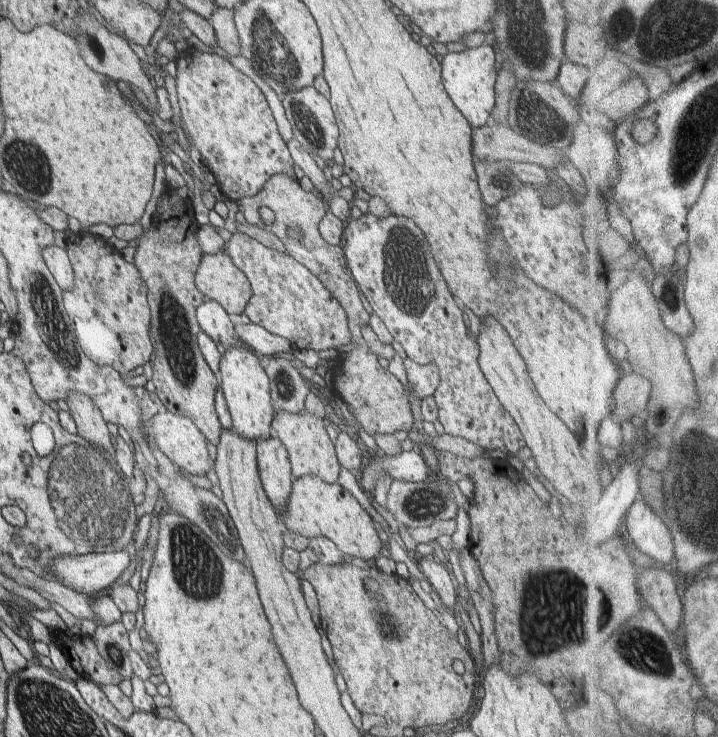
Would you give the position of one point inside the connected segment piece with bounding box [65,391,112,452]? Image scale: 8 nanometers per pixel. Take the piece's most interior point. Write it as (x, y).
(88, 418)

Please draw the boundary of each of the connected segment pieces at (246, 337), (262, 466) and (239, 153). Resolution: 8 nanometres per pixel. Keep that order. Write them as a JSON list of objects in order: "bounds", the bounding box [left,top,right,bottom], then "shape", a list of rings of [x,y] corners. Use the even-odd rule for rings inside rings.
[{"bounds":[235,323,298,357],"shape":[[[254,323],[237,325],[235,331],[244,342],[243,344],[257,353],[259,357],[263,355],[292,356],[293,352],[298,349],[291,340],[272,334]]]},{"bounds":[256,436,293,512],"shape":[[[276,436],[256,440],[257,467],[264,490],[276,512],[283,511],[289,497],[293,474],[288,449]]]},{"bounds":[176,46,296,200],"shape":[[[190,46],[184,54],[181,54],[177,60],[177,76],[176,86],[177,86],[177,95],[178,95],[178,106],[180,107],[180,116],[182,116],[182,122],[184,122],[184,129],[186,135],[189,132],[190,137],[192,138],[196,148],[199,150],[202,155],[202,160],[204,161],[203,166],[207,166],[211,170],[214,185],[218,185],[221,192],[227,196],[228,199],[238,200],[243,199],[244,197],[254,196],[257,192],[262,190],[262,187],[270,178],[274,176],[286,176],[291,179],[296,179],[293,171],[294,162],[291,157],[290,151],[288,150],[287,144],[282,139],[280,133],[278,133],[278,126],[274,117],[272,117],[272,111],[270,111],[270,106],[264,97],[260,88],[250,79],[246,74],[242,73],[239,69],[236,69],[230,61],[224,59],[222,56],[219,56],[216,53],[208,53],[199,51],[194,46]]]}]

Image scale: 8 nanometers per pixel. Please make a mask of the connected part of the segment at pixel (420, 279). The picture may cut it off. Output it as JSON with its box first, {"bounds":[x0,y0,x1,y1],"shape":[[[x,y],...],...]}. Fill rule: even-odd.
{"bounds":[341,212,527,456],"shape":[[[370,212],[358,219],[351,219],[343,230],[341,248],[347,265],[359,291],[366,296],[374,314],[390,329],[394,340],[401,343],[407,356],[421,365],[436,364],[441,382],[433,394],[438,406],[438,419],[446,433],[462,436],[487,450],[502,450],[508,456],[516,455],[527,446],[516,421],[506,412],[490,383],[479,367],[479,346],[475,338],[468,336],[462,319],[462,307],[453,297],[446,279],[430,250],[426,235],[412,220],[394,214],[379,217]]]}

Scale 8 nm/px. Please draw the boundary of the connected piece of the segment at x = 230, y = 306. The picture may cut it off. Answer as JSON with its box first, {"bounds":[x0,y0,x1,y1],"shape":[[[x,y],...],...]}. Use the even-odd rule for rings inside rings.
{"bounds":[195,250,253,316],"shape":[[[223,250],[203,255],[195,283],[206,300],[216,301],[230,316],[245,312],[253,293],[246,275]]]}

